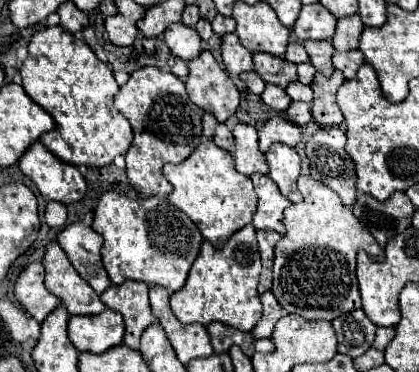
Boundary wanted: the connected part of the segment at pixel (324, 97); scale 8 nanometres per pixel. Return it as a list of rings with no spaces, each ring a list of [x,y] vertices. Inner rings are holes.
[[[334,71],[330,77],[324,77],[322,73],[314,75],[312,81],[312,91],[314,91],[314,101],[312,101],[312,115],[322,127],[338,127],[342,125],[342,111],[336,103],[336,91],[344,83],[342,71]]]

